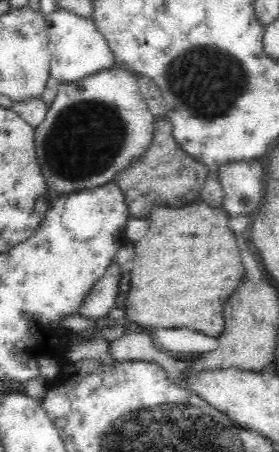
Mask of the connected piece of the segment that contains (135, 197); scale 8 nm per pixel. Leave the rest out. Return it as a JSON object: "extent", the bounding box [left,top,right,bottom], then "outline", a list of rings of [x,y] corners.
{"extent":[113,115,208,219],"outline":[[[167,115],[157,118],[151,146],[145,153],[134,158],[123,171],[115,174],[113,181],[124,193],[124,201],[130,217],[143,219],[151,207],[169,205],[171,208],[183,208],[199,199],[201,189],[208,175],[208,168],[193,160],[172,135],[171,120]]]}

